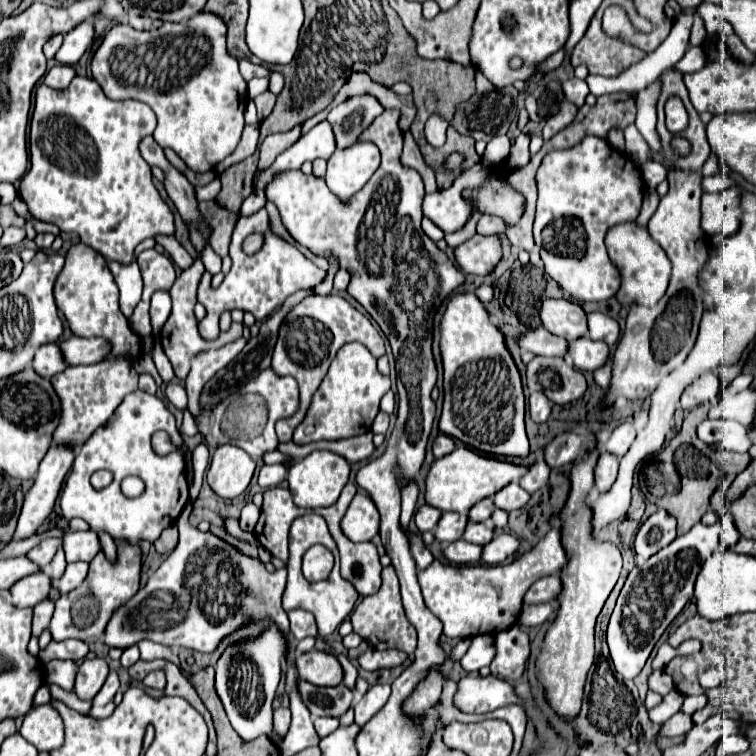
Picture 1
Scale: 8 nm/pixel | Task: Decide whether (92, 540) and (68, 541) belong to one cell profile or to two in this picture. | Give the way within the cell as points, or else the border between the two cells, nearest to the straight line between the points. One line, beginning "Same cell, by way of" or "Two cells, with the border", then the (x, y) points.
Same cell, by way of (80, 538)

